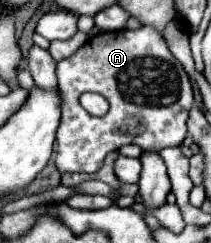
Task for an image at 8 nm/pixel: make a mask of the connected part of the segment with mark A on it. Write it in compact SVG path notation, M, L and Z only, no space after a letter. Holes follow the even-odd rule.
M154 27L98 33L72 57L60 61L56 75L62 93L62 123L56 139L56 167L60 173L96 173L110 151L130 143L144 151L182 145L188 111L194 103L192 85ZM88 91L108 99L110 111L104 117L86 115L86 109L80 107L80 95Z

